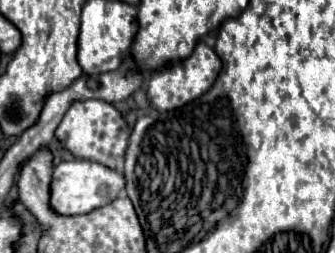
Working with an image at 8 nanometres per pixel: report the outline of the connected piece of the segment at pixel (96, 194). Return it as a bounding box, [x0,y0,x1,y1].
[49,159,125,217]

